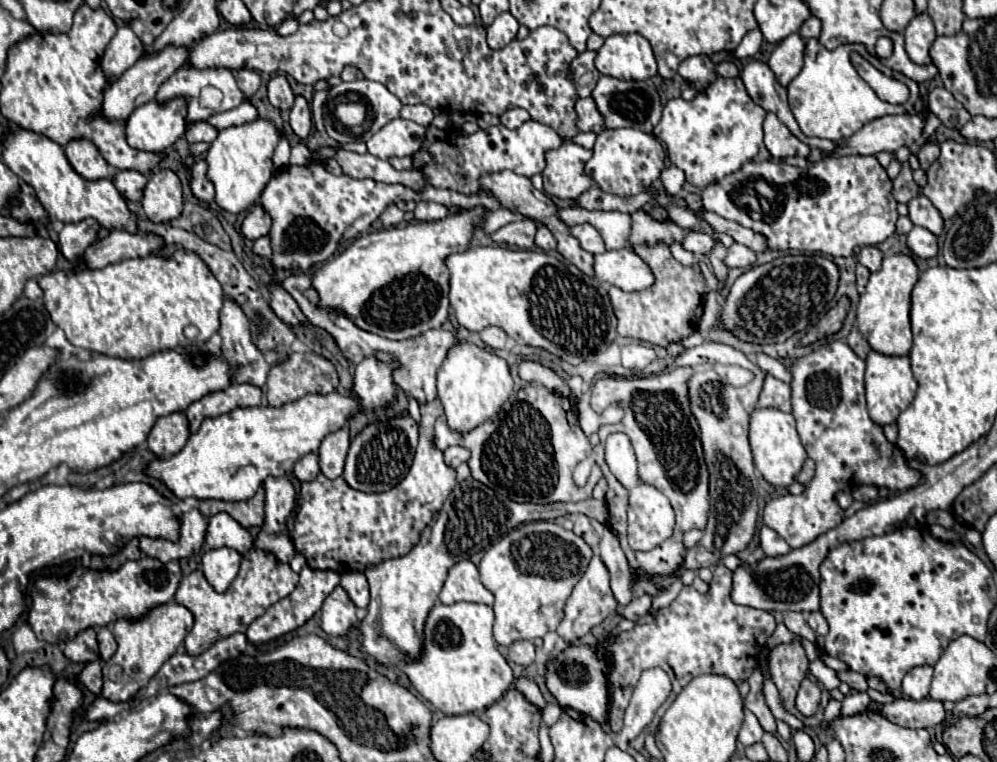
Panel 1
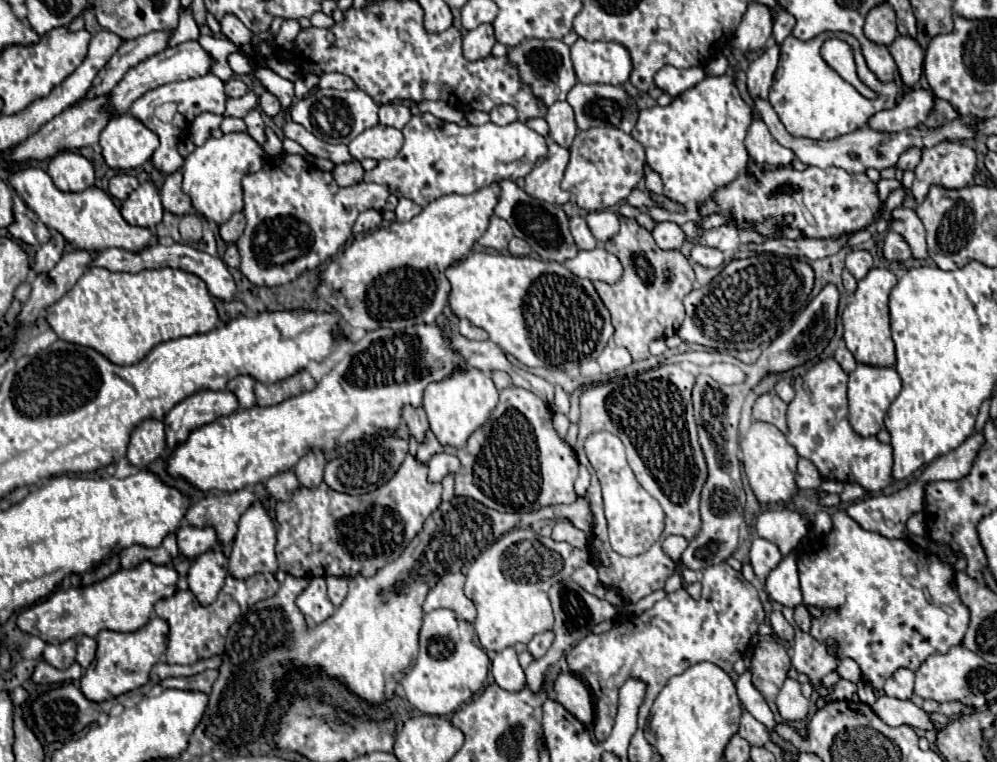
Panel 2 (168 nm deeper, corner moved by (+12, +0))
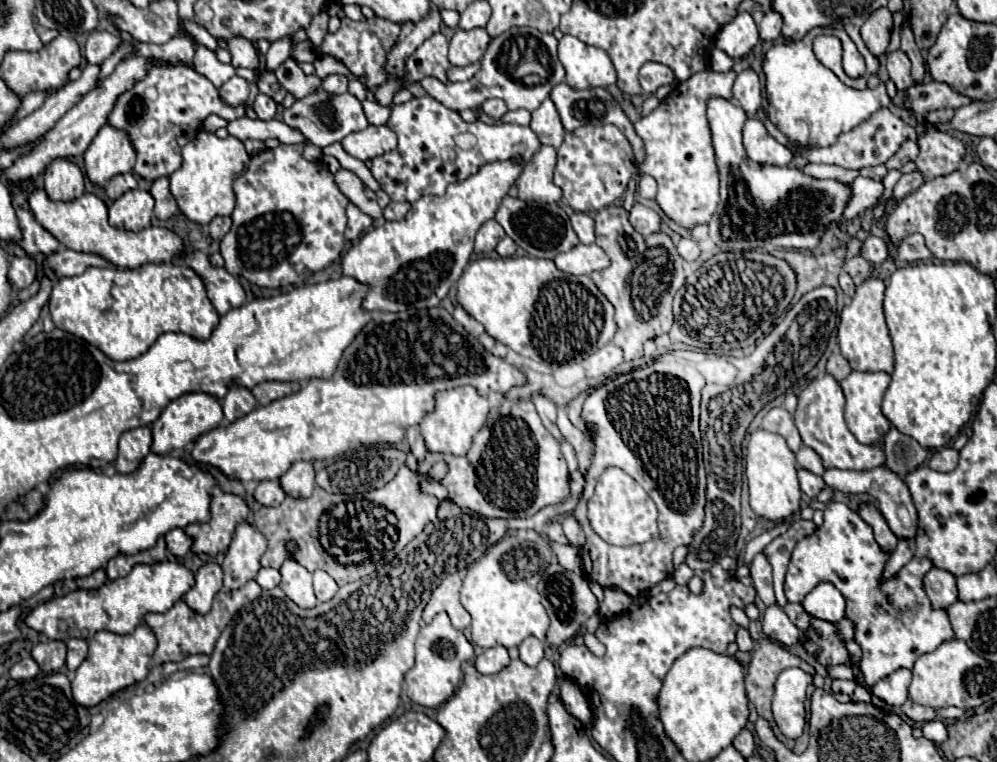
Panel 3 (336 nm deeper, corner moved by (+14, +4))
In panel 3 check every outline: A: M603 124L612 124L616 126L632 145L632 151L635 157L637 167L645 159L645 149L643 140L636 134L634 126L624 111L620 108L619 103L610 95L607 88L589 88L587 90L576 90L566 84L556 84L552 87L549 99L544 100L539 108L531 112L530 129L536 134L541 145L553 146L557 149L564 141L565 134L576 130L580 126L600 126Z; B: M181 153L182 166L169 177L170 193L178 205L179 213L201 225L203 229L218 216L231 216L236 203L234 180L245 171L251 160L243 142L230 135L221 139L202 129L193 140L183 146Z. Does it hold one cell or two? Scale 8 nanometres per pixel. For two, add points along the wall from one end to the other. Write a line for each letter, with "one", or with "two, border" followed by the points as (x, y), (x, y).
A: two, border (549, 98), (555, 107), (561, 125), (567, 131)
B: one

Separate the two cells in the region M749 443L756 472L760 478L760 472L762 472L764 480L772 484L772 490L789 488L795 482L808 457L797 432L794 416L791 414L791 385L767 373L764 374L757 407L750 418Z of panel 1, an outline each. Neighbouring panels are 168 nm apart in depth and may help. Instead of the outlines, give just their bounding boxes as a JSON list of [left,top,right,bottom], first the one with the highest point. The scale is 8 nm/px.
[[757,373,791,413],[749,408,808,488]]

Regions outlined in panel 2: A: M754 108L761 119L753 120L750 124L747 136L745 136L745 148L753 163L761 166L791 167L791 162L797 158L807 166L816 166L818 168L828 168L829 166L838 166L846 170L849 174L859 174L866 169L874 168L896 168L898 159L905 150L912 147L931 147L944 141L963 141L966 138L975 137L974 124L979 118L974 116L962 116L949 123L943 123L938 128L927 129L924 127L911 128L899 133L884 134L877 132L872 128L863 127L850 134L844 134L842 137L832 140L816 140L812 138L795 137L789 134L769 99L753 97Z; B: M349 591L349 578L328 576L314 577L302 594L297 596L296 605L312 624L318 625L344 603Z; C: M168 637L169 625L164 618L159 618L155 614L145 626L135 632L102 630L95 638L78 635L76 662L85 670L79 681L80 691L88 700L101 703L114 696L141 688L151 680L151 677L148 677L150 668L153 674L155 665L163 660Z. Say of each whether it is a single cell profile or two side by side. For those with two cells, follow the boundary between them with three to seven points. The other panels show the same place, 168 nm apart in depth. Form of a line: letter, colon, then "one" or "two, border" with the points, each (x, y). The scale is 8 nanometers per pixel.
A: two, border (761, 118), (771, 135), (780, 144), (787, 147), (796, 157)
B: two, border (325, 578), (327, 597), (336, 608)
C: two, border (95, 638), (97, 643), (95, 655), (85, 671)

